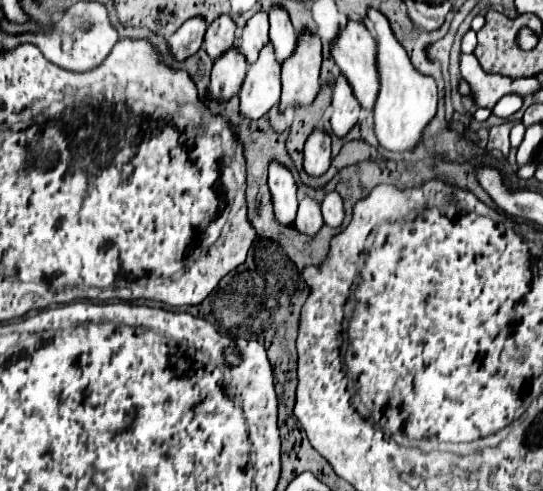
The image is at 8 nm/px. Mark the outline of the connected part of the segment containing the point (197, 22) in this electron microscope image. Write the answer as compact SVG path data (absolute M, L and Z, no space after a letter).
M193 16L187 22L181 24L181 28L167 40L167 52L169 56L177 60L185 60L187 56L195 54L205 38L207 22L203 16Z

